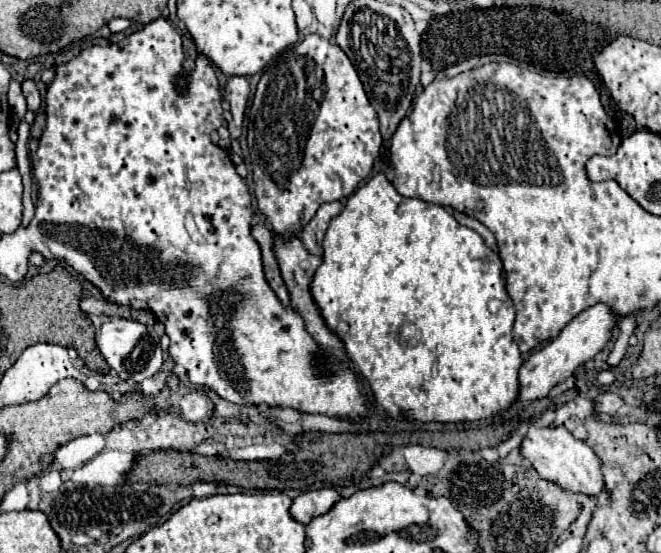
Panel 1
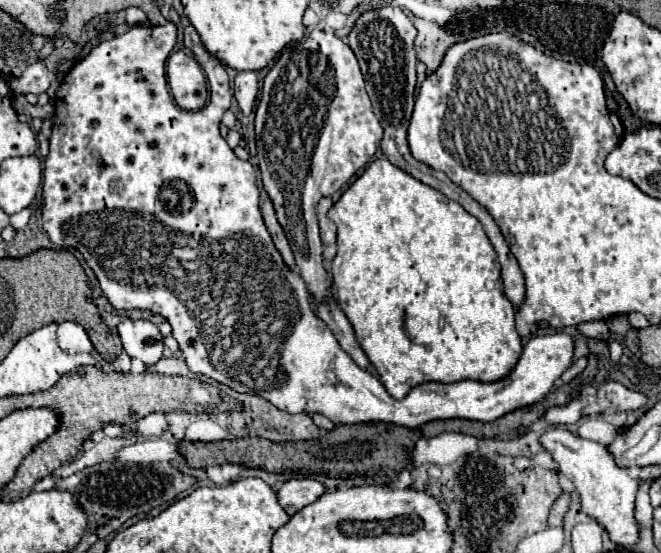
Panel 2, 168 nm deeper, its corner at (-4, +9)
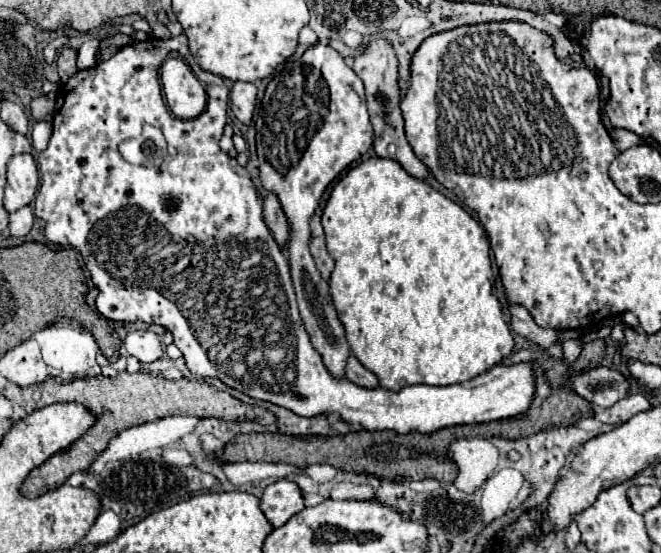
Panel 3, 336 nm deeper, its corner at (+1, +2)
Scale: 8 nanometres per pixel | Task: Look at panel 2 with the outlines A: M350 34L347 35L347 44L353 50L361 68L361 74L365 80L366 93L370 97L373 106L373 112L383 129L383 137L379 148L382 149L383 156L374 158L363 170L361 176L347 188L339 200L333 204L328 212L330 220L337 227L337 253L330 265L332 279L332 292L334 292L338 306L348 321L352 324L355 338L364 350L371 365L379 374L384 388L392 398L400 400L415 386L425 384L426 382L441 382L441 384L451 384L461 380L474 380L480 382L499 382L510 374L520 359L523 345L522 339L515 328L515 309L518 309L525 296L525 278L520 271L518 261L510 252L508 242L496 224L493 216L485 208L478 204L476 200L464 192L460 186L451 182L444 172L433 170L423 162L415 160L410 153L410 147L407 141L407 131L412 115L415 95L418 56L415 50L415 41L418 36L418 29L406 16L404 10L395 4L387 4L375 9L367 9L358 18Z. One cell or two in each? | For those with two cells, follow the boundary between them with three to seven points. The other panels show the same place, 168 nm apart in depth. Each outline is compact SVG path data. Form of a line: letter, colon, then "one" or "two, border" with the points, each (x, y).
A: two, border (382, 156), (403, 171), (457, 201), (481, 223), (499, 261), (503, 291), (515, 308)

